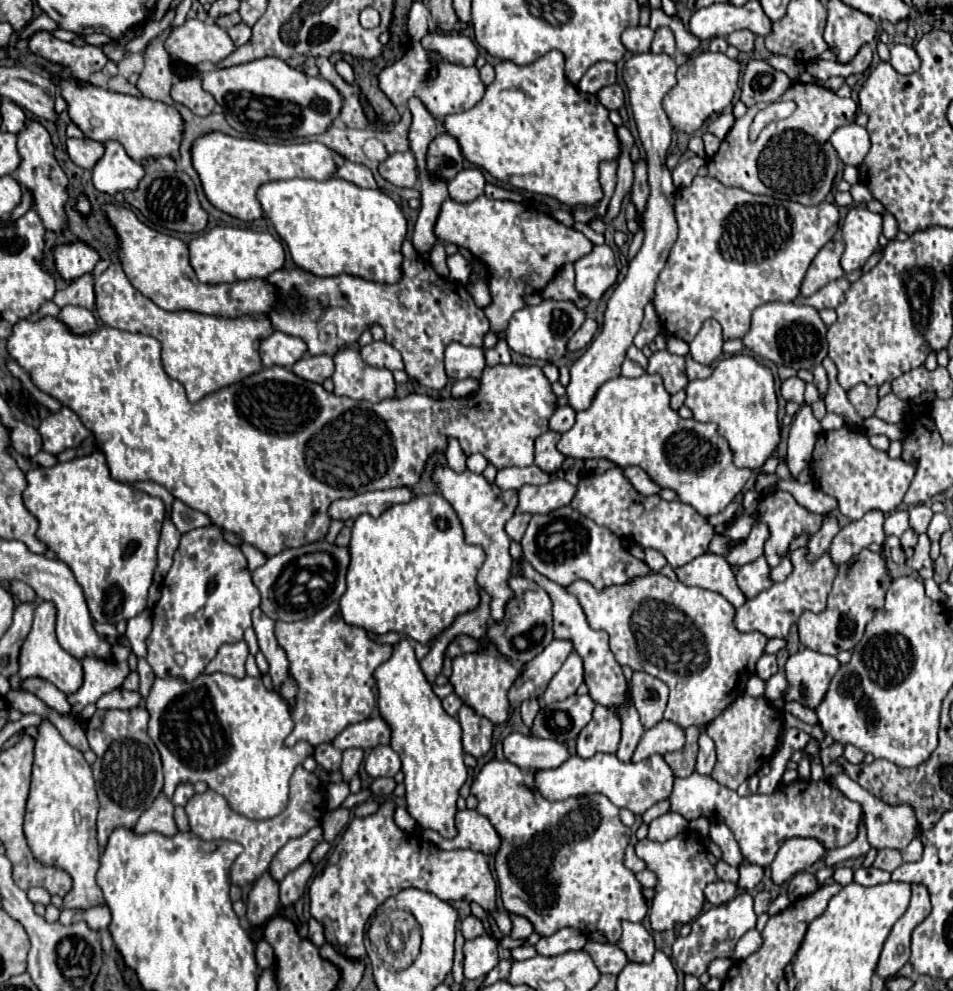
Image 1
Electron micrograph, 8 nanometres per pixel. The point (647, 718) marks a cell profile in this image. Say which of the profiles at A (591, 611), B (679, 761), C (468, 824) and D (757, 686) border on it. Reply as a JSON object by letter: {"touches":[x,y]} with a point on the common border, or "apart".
{"A":{"touches":[661,681]},"B":"apart","C":"apart","D":"apart"}

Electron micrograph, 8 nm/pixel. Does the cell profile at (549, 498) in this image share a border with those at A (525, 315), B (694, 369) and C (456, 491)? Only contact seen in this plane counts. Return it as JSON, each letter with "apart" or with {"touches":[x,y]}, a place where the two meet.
{"A":"apart","B":"apart","C":{"touches":[516,501]}}

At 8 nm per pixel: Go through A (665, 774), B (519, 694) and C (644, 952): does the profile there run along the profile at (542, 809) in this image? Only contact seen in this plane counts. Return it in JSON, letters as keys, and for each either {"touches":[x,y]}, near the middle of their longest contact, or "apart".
{"A":{"touches":[572,796]},"B":"apart","C":{"touches":[622,929]}}

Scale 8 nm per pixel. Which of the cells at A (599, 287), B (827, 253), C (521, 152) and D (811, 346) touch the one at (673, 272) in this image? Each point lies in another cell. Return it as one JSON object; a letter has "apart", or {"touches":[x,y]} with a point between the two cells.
{"A":"apart","B":{"touches":[809,265]},"C":"apart","D":{"touches":[760,305]}}

